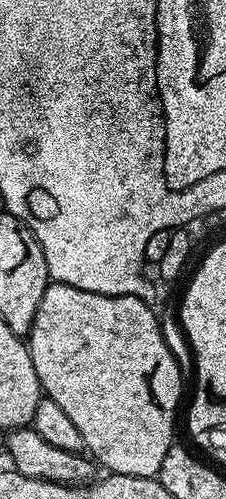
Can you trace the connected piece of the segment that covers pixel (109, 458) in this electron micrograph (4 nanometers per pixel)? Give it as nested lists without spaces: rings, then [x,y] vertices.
[[[51,282],[37,304],[31,333],[25,338],[44,395],[61,404],[61,412],[68,414],[81,432],[84,447],[91,449],[90,457],[113,474],[155,478],[165,452],[173,445],[175,409],[183,394],[183,378],[151,309],[137,296],[109,296]]]

